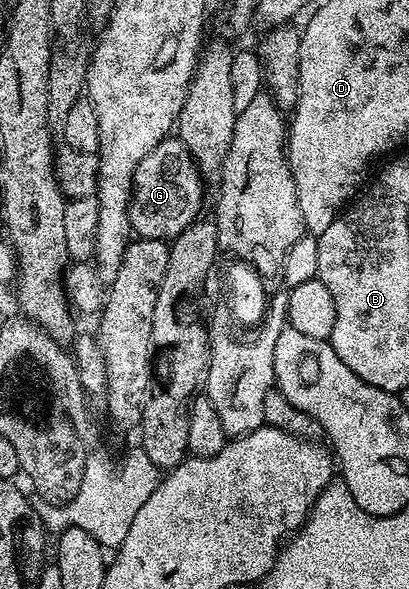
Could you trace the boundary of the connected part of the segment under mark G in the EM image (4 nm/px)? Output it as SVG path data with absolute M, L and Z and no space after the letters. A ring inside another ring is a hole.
M169 137L162 142L146 157L142 157L142 165L134 173L132 182L132 203L128 206L128 216L132 222L133 232L141 239L162 239L171 241L187 229L190 224L201 218L200 210L204 207L204 183L200 168L196 166L192 154L179 137Z

